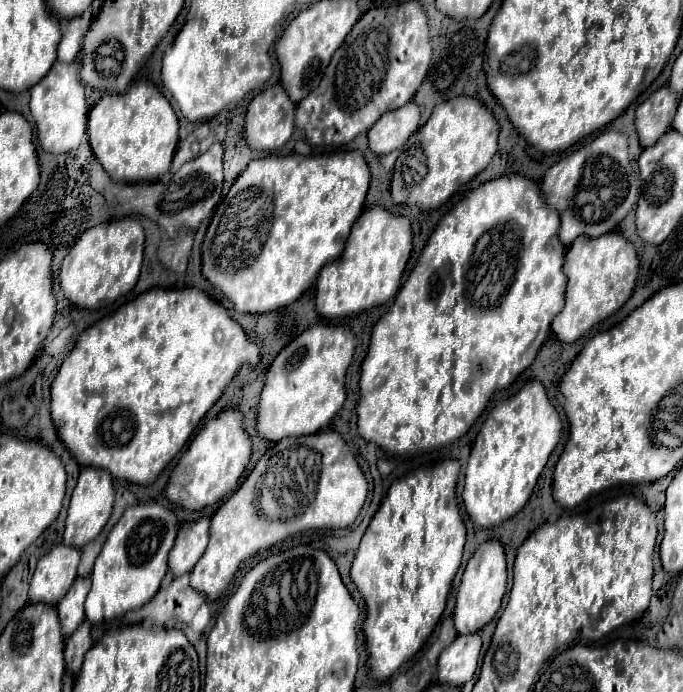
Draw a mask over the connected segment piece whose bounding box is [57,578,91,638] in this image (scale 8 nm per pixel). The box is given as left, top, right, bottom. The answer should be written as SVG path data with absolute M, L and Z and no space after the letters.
M77 578L75 584L71 586L71 592L67 592L67 596L57 604L57 612L59 612L65 638L71 636L71 632L75 632L75 628L85 620L83 604L89 594L89 588L91 588L89 578Z

